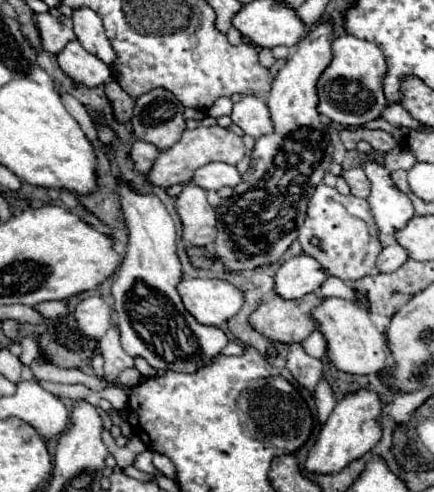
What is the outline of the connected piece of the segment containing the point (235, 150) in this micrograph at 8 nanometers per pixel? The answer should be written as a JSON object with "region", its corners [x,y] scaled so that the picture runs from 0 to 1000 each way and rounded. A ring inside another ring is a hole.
{"region":[[[459,256],[449,264],[426,264],[408,293],[376,305],[362,329],[353,333],[353,346],[339,358],[343,358],[343,370],[389,382],[408,370],[435,370],[435,362],[445,362],[445,350],[482,329],[546,333],[560,317],[565,317],[565,297],[560,297],[555,276],[509,256]]]}

